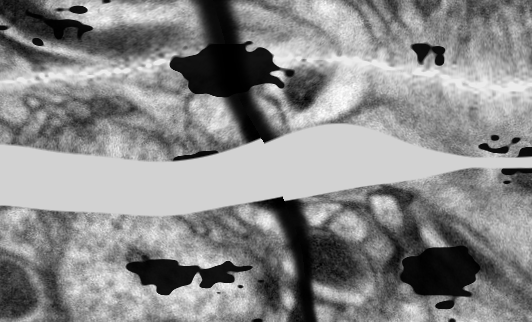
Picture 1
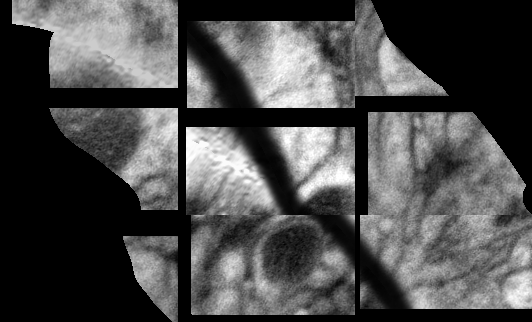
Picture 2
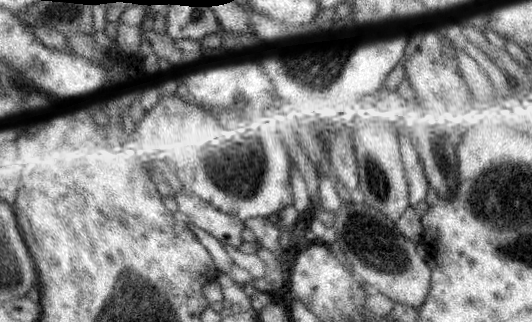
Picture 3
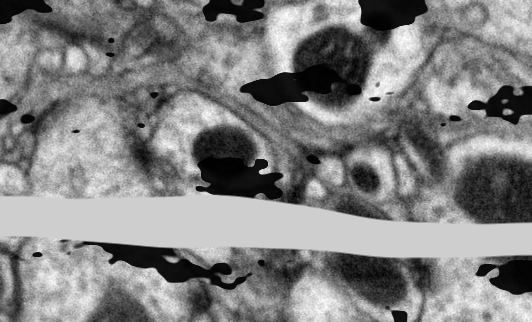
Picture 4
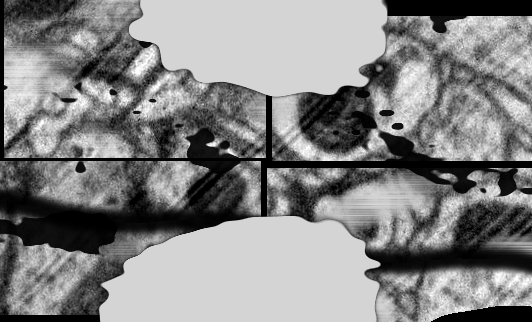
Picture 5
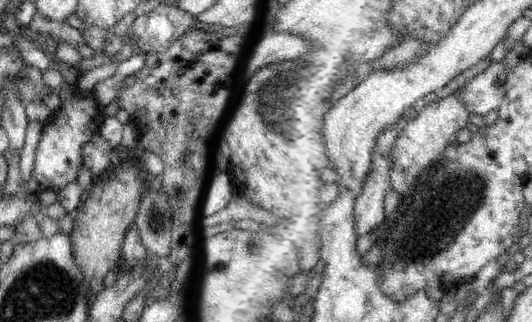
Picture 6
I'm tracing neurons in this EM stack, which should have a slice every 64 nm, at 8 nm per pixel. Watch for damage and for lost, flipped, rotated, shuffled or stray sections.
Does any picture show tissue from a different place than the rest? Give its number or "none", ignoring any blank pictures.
6

